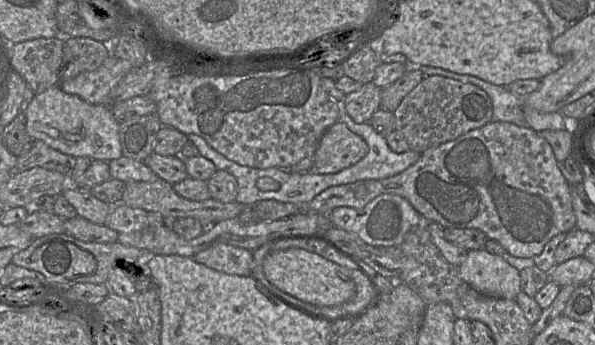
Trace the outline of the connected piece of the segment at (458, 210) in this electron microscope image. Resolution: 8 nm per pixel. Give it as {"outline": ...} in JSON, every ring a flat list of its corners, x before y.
{"outline":[[490,121,480,128,430,147,403,172,379,180,359,180,331,186,303,205,314,212,330,215,336,207,362,208,377,196,391,193,407,199,424,221,433,221,443,228,474,228,497,240,509,254,520,258,539,255,554,236,576,229,571,186,561,173,551,145,529,126]]}

